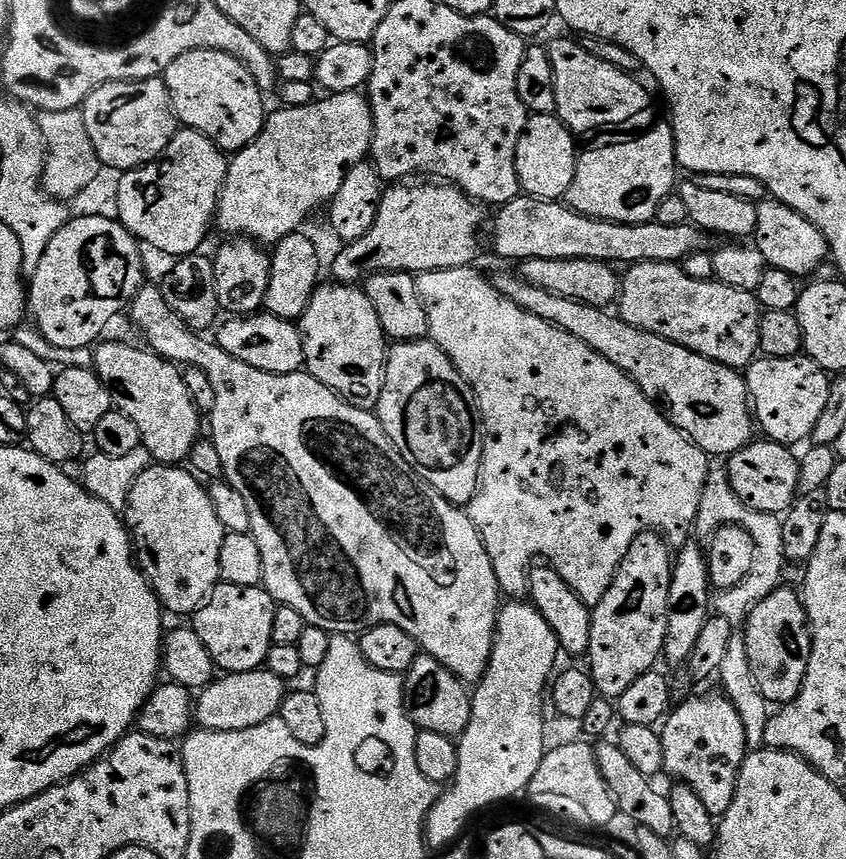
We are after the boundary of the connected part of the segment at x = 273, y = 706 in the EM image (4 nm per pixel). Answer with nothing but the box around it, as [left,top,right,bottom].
[194,667,286,732]

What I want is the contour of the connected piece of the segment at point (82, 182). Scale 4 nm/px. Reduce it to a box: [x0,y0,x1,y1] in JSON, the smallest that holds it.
[38,109,103,202]

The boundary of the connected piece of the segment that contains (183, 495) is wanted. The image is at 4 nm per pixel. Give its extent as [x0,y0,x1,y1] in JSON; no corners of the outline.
[122,463,226,617]

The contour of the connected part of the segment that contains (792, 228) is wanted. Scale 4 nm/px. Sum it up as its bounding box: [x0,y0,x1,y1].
[754,198,830,278]

